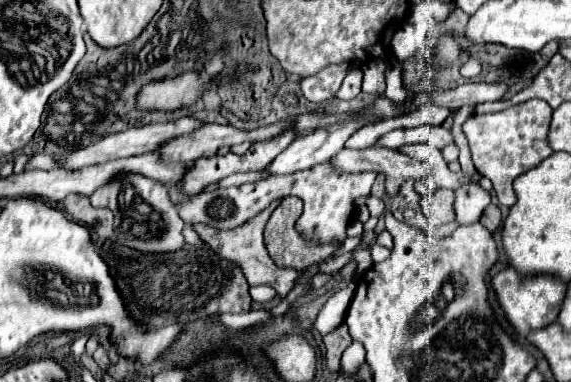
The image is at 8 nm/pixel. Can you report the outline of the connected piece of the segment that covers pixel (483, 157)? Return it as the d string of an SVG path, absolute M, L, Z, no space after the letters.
M529 99L525 103L513 105L499 113L489 115L471 115L463 131L469 139L469 149L473 155L475 169L493 181L493 189L501 205L511 207L515 203L515 191L511 187L513 179L529 169L537 167L553 151L547 145L547 129L551 123L553 109L543 99Z

